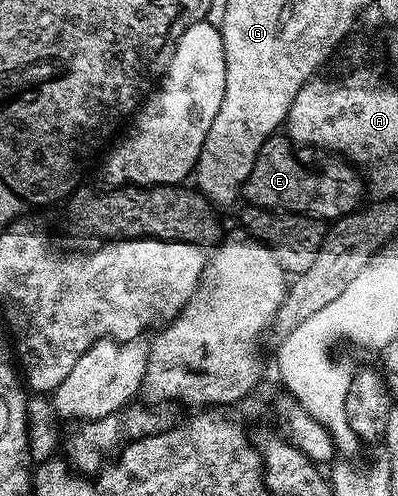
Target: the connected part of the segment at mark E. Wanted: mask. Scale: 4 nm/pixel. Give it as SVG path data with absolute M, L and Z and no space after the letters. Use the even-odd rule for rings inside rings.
M277 134L265 142L242 189L243 199L248 199L249 205L293 214L307 214L324 222L335 222L349 212L357 211L361 203L362 176L351 163L332 158L329 159L332 160L329 164L321 166L320 172L307 172L296 161L292 151L294 148L287 135Z

